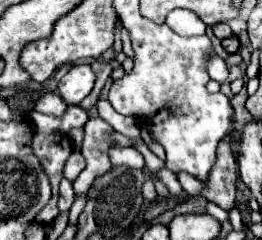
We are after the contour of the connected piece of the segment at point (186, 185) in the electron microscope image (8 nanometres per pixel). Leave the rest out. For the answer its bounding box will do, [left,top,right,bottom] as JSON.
[176,172,204,196]

